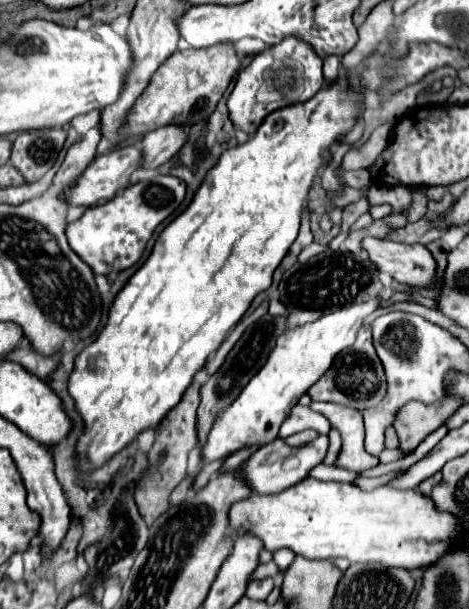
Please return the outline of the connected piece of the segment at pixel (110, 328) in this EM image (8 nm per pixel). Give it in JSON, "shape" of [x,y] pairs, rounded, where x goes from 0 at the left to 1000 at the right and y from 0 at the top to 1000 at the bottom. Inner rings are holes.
{"shape":[[[714,135],[714,138],[693,138],[663,164],[646,167],[646,171],[625,171],[625,174],[612,174],[612,177],[599,177],[599,181],[586,181],[582,187],[574,187],[561,204],[552,207],[552,220],[544,217],[522,236],[510,236],[501,243],[488,243],[484,250],[471,253],[463,273],[454,279],[446,279],[446,286],[437,289],[433,302],[424,305],[412,332],[403,335],[403,342],[382,351],[360,371],[352,371],[352,378],[339,384],[318,424],[309,427],[309,433],[275,456],[275,463],[267,466],[267,473],[249,483],[241,502],[237,502],[237,512],[232,512],[232,529],[228,535],[211,545],[207,558],[194,562],[164,588],[160,588],[160,608],[151,614],[151,624],[147,624],[147,647],[156,650],[160,657],[160,667],[168,673],[168,680],[177,683],[181,690],[181,709],[177,716],[168,719],[168,729],[164,729],[164,739],[173,745],[173,768],[177,772],[198,772],[215,762],[224,762],[241,745],[249,745],[254,739],[262,739],[275,726],[288,722],[288,716],[296,709],[305,709],[309,703],[318,700],[335,700],[348,683],[373,670],[390,650],[390,644],[399,640],[399,634],[407,631],[412,617],[420,614],[420,608],[441,594],[441,585],[450,578],[458,578],[480,548],[514,525],[514,519],[527,512],[535,493],[569,476],[578,470],[578,453],[586,447],[586,440],[595,437],[595,430],[603,427],[603,420],[612,417],[616,404],[625,401],[625,394],[633,391],[633,381],[638,381],[638,361],[642,361],[642,345],[646,345],[646,335],[655,332],[655,322],[659,322],[659,312],[667,305],[667,296],[689,269],[689,256],[684,250],[693,243],[706,243],[710,236],[719,236],[719,230],[727,223],[736,223],[753,204],[761,200],[761,190],[765,190],[765,158],[757,151],[744,148],[744,141],[736,138],[731,144]]]}

